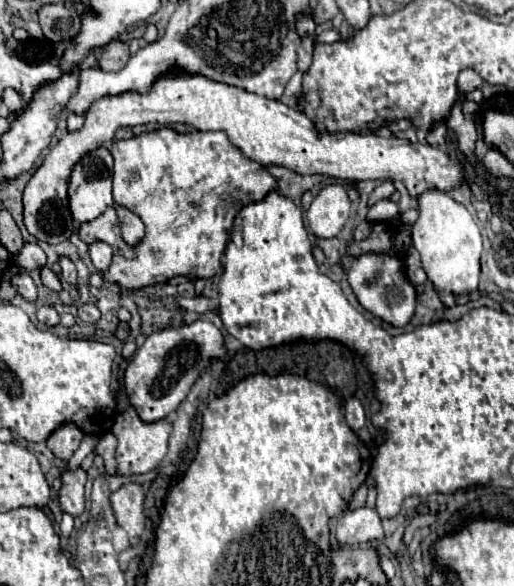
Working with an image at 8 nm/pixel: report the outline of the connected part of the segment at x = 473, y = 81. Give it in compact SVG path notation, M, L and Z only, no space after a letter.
M469 69L469 71L461 71L459 73L459 79L457 79L457 87L461 93L469 93L469 91L475 91L483 85L483 79L479 77L477 71Z

